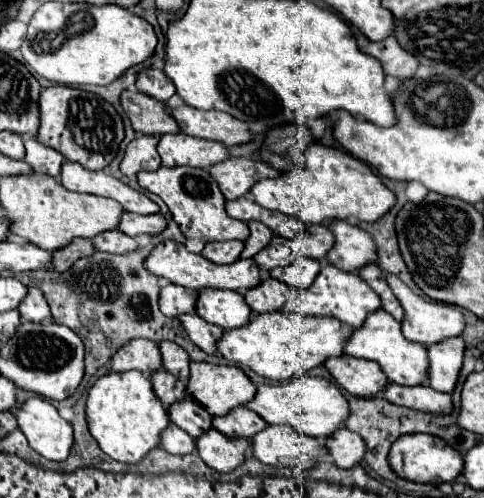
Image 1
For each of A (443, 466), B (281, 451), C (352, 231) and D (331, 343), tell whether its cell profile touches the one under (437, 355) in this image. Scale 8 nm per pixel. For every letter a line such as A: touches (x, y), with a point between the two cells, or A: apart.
A: apart
B: apart
C: apart
D: apart

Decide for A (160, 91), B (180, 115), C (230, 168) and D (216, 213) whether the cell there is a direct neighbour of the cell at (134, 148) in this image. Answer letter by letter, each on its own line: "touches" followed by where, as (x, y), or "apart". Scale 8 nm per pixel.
A: apart
B: apart
C: apart
D: touches (149, 170)

